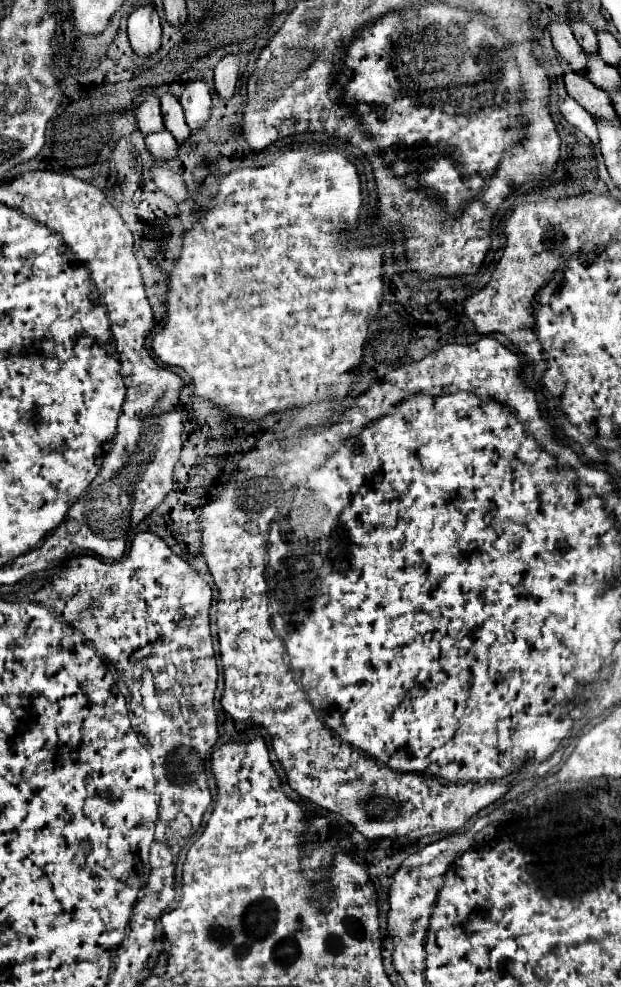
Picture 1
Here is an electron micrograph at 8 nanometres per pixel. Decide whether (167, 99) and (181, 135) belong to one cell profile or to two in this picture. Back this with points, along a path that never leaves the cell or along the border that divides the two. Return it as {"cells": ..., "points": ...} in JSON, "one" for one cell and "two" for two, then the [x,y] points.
{"cells":"one","points":[[173,117]]}

